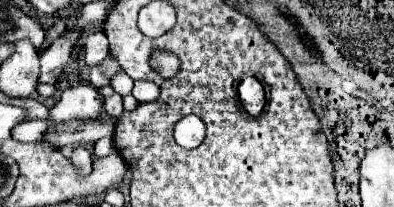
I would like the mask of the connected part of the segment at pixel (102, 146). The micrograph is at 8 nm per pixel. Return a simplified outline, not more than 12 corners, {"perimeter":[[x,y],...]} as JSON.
{"perimeter":[[101,138],[93,154],[105,158],[115,150],[111,138]]}

